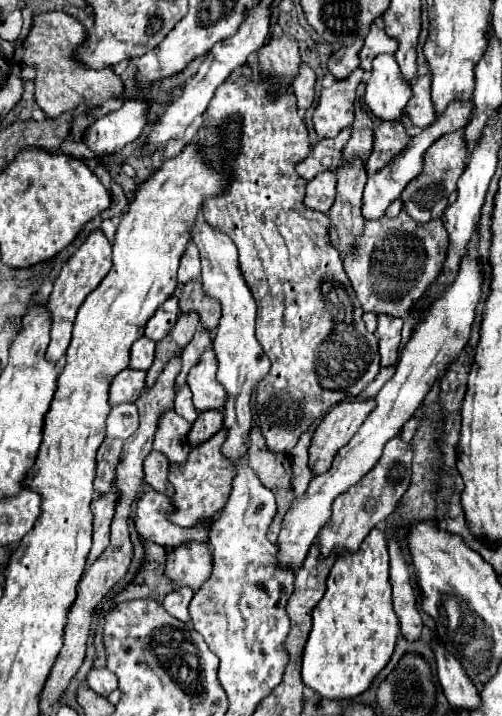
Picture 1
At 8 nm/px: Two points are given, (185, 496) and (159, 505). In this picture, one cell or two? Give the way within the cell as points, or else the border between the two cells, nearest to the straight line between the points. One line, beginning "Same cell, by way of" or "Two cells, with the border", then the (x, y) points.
Two cells, with the border (171, 497), (172, 504), (175, 506), (175, 512), (173, 516), (170, 516), (170, 520), (182, 527)

